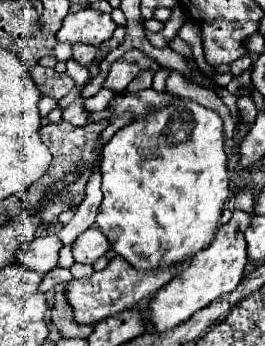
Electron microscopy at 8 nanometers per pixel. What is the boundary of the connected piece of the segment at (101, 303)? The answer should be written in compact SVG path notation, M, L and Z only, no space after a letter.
M116 256L108 262L108 266L100 272L92 272L92 276L86 278L72 278L66 284L66 298L70 302L70 306L74 308L74 320L78 324L96 324L112 314L120 314L126 312L130 308L134 308L142 298L150 298L156 290L160 290L166 282L170 282L176 276L178 268L170 268L164 272L138 272L134 270L128 262L124 262L124 258Z

